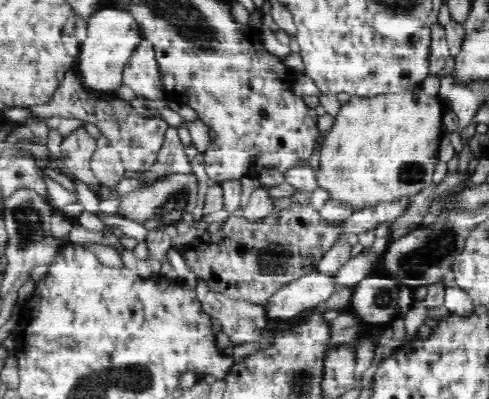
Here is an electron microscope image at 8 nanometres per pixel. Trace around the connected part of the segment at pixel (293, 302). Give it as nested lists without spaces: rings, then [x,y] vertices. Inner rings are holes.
[[[316,269],[283,285],[266,303],[270,318],[286,320],[330,299],[340,289],[336,279],[337,273]]]

